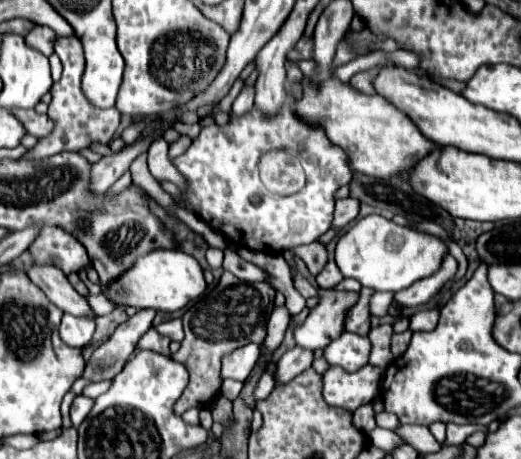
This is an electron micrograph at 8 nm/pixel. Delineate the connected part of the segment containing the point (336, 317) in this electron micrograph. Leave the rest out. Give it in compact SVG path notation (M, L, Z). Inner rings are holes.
M318 289L318 297L322 297L322 301L310 309L306 321L294 329L296 345L312 351L324 349L344 331L346 315L360 295L356 291Z

